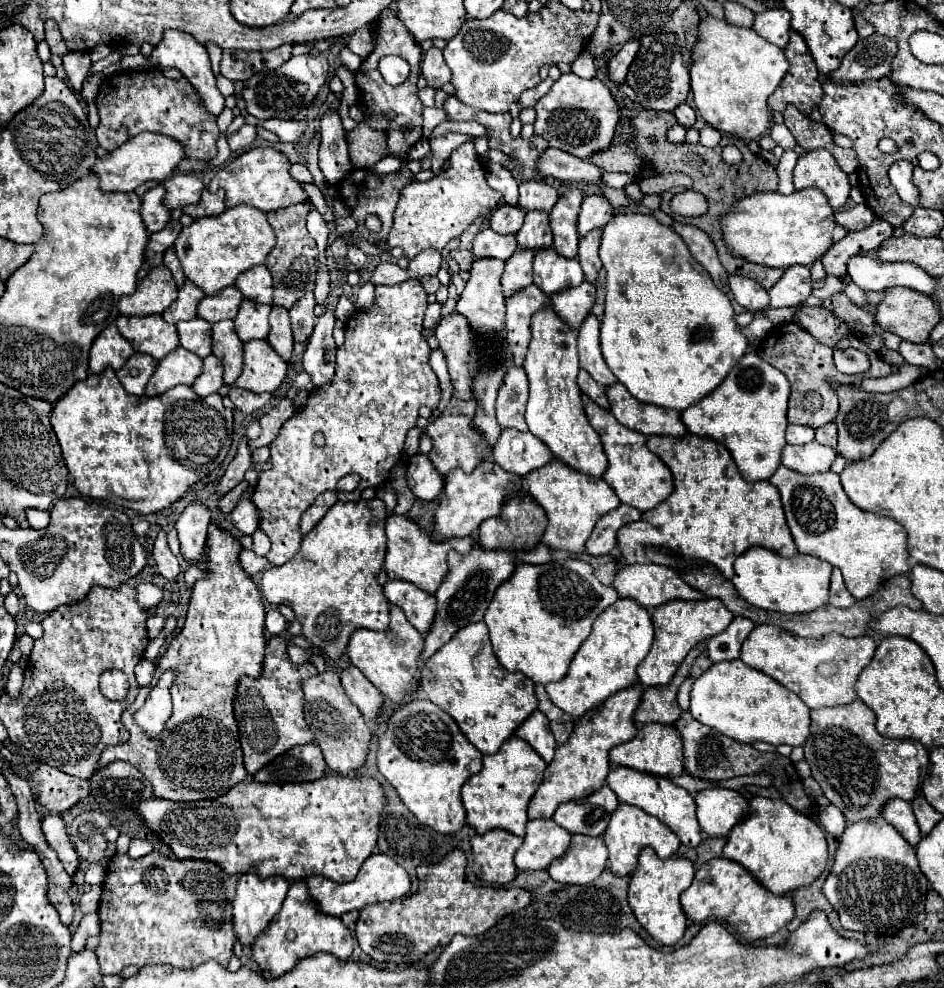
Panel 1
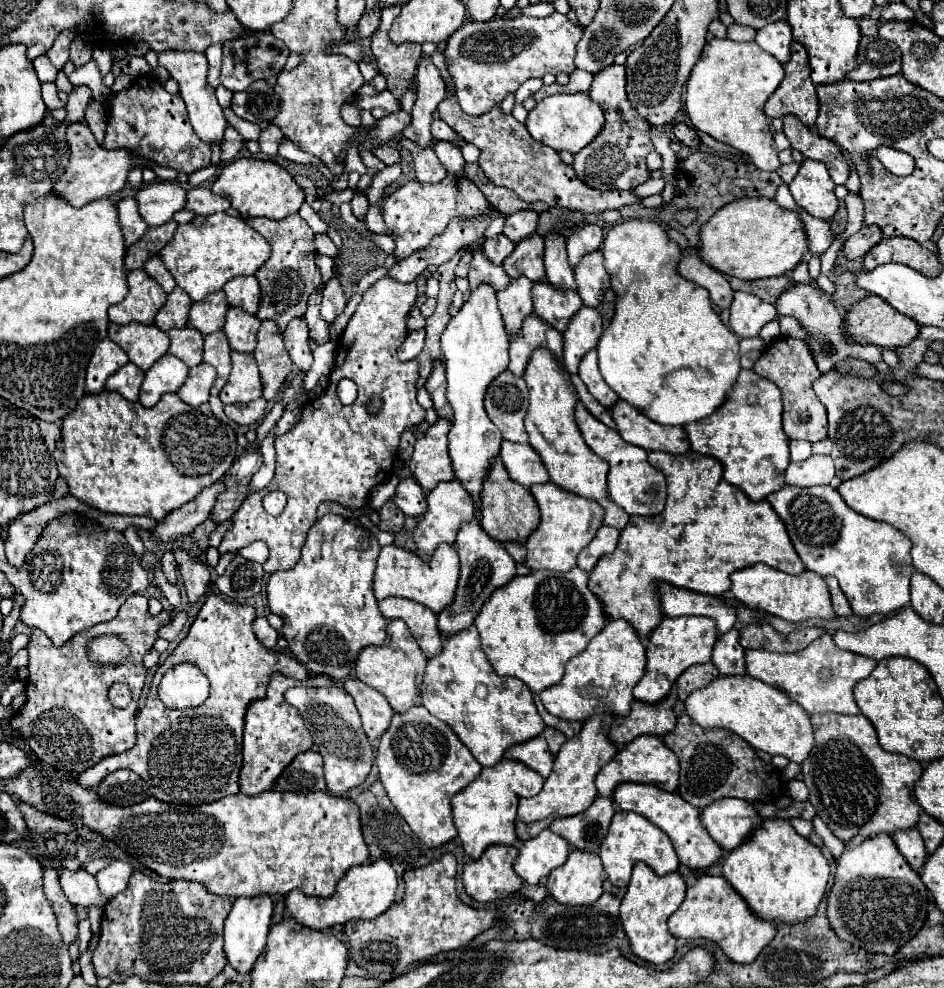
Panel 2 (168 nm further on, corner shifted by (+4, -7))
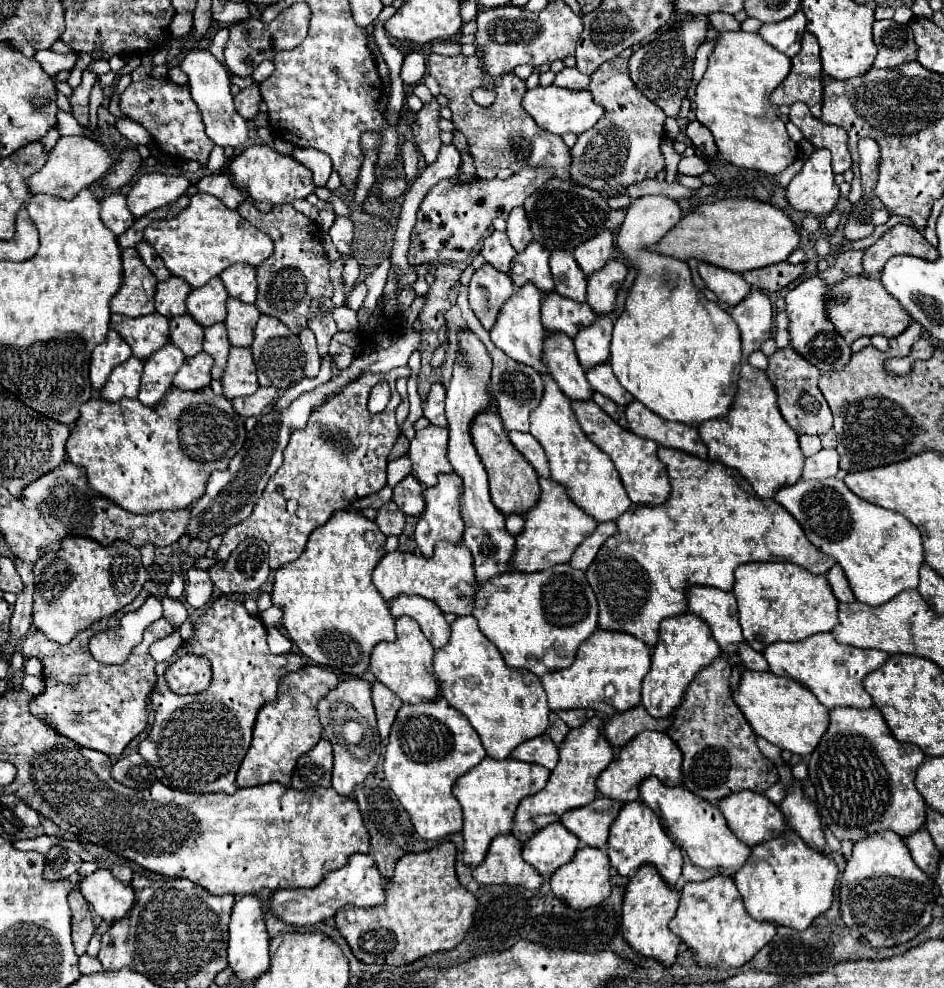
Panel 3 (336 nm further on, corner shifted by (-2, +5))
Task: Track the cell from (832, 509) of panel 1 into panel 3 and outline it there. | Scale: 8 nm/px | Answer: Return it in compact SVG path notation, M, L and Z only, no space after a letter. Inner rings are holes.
M826 478L826 480L798 480L792 486L784 486L774 494L774 500L782 504L802 526L808 540L826 556L834 558L842 568L850 582L856 600L868 606L878 606L894 598L896 594L918 586L918 570L924 562L922 554L922 536L918 528L898 512L874 506L854 492L846 488L842 480Z

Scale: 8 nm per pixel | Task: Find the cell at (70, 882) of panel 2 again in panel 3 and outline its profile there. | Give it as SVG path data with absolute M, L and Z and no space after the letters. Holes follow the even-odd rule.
M98 868L88 876L80 876L78 890L94 908L94 912L106 922L122 918L134 904L132 888L118 882L106 868Z

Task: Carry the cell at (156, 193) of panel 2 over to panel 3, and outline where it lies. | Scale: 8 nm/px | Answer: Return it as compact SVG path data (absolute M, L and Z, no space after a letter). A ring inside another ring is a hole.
M144 174L128 192L128 208L134 214L134 218L140 218L152 210L176 202L188 186L190 180L184 176Z

